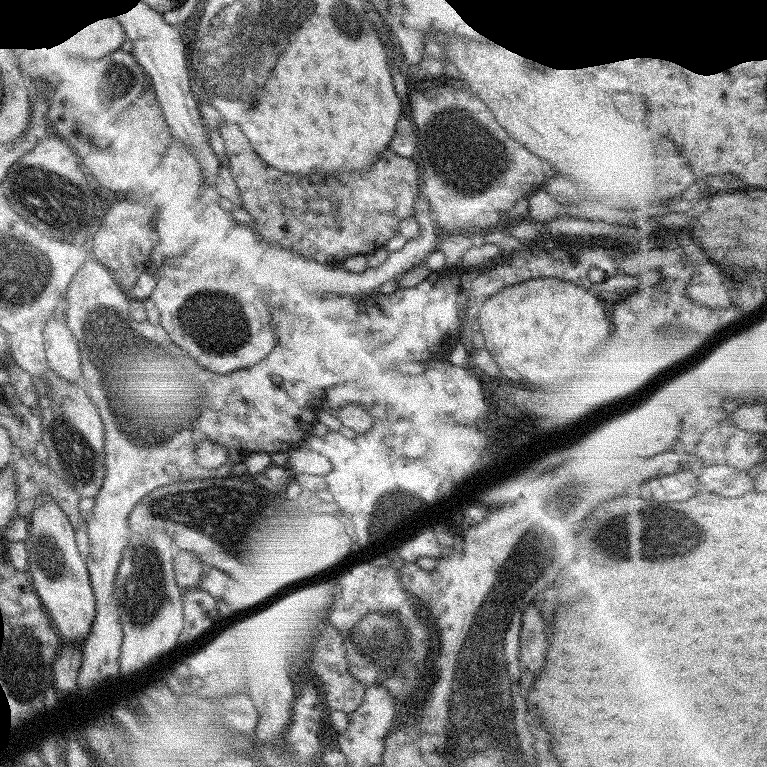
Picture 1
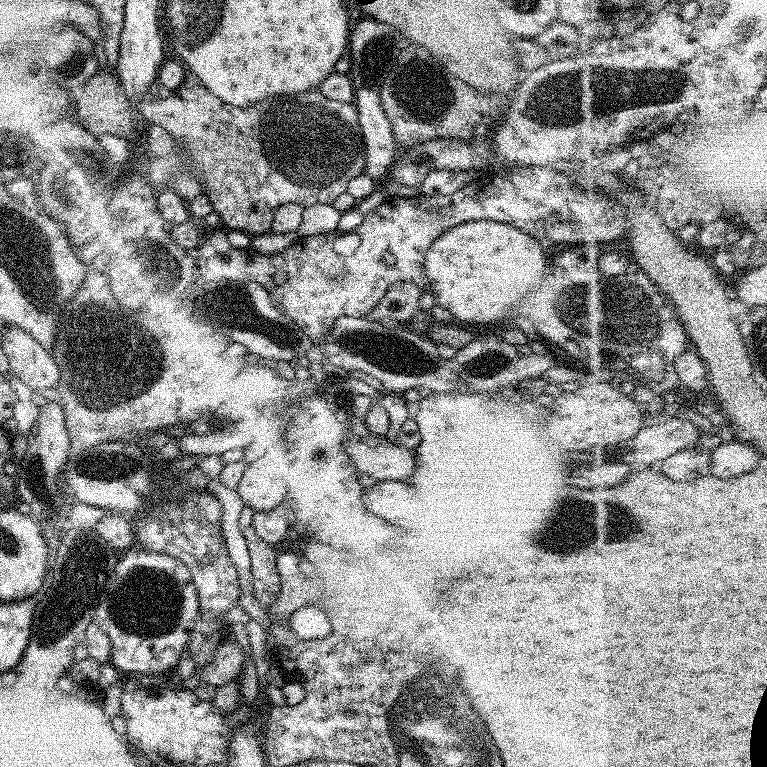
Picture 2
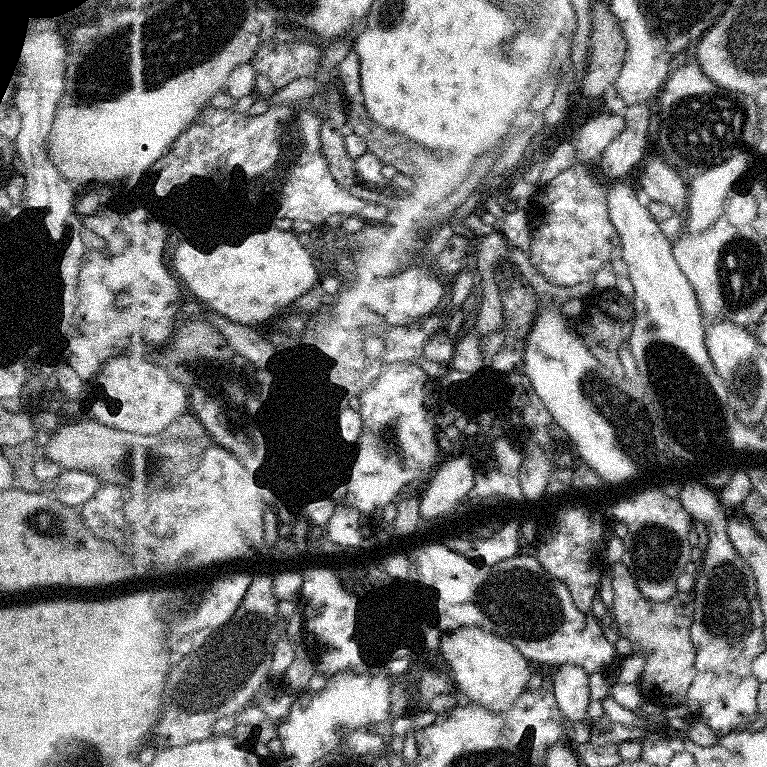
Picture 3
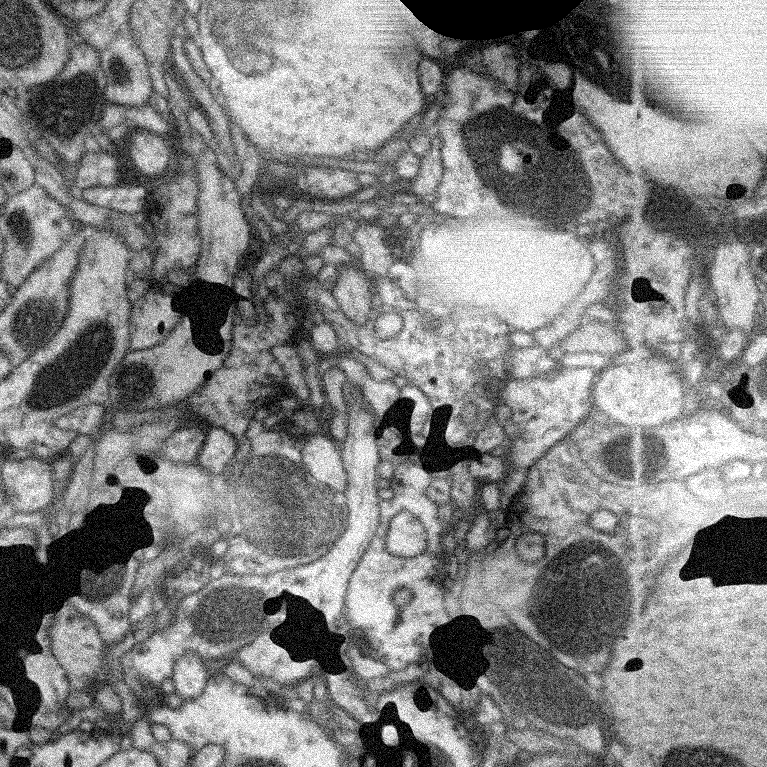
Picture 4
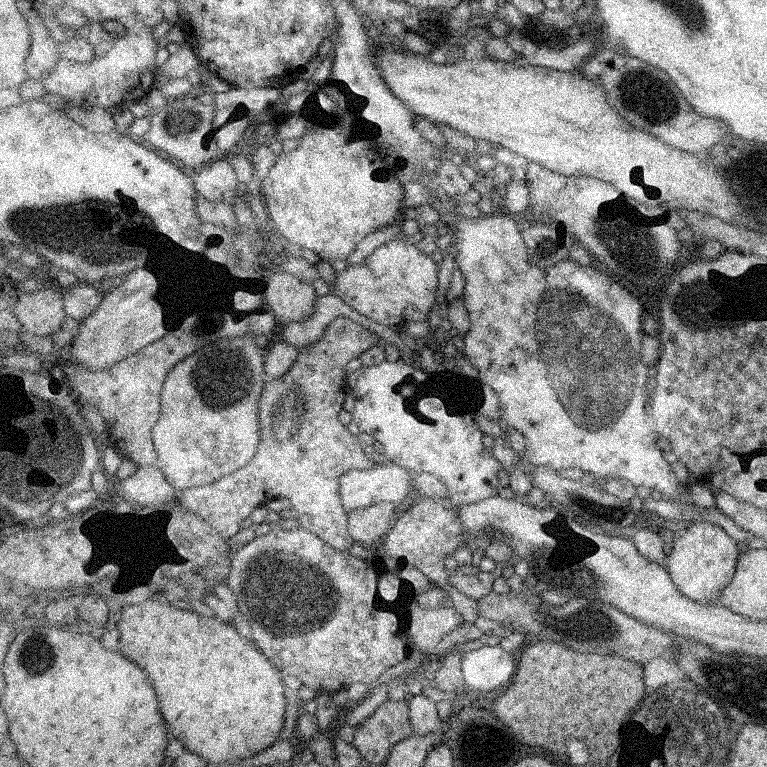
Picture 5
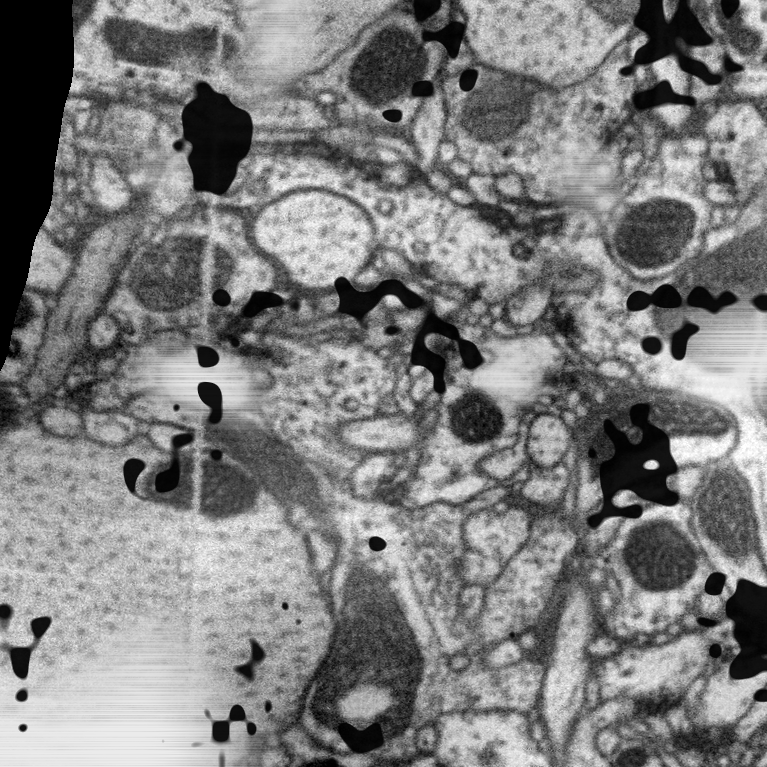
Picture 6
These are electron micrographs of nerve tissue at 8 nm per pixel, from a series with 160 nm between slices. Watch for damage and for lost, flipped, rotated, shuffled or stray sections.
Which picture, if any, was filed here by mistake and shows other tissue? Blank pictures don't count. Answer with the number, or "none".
5

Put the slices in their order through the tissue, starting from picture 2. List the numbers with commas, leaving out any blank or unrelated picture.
2, 6, 1, 3, 4

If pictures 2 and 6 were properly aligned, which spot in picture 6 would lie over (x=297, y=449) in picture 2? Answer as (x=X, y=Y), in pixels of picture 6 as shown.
(x=499, y=411)

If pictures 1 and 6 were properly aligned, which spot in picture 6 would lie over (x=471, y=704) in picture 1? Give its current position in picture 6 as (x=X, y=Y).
(x=380, y=634)

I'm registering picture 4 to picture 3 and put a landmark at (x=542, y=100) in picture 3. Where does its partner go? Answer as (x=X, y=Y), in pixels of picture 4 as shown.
(x=218, y=83)

